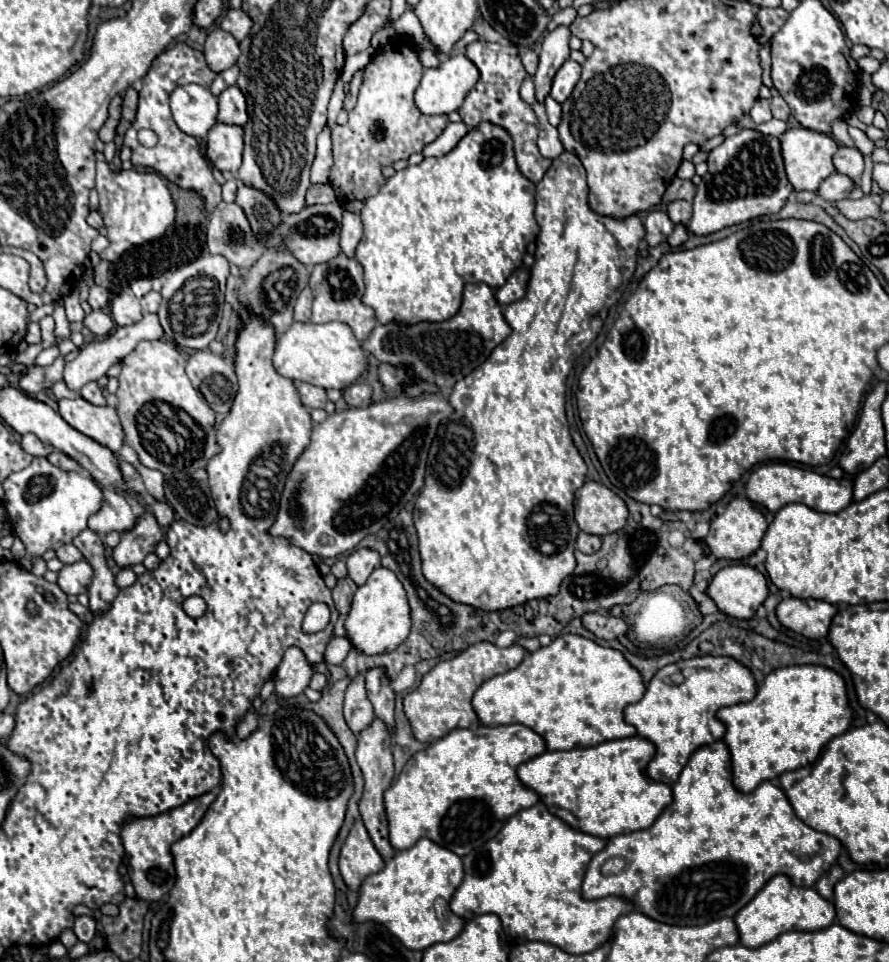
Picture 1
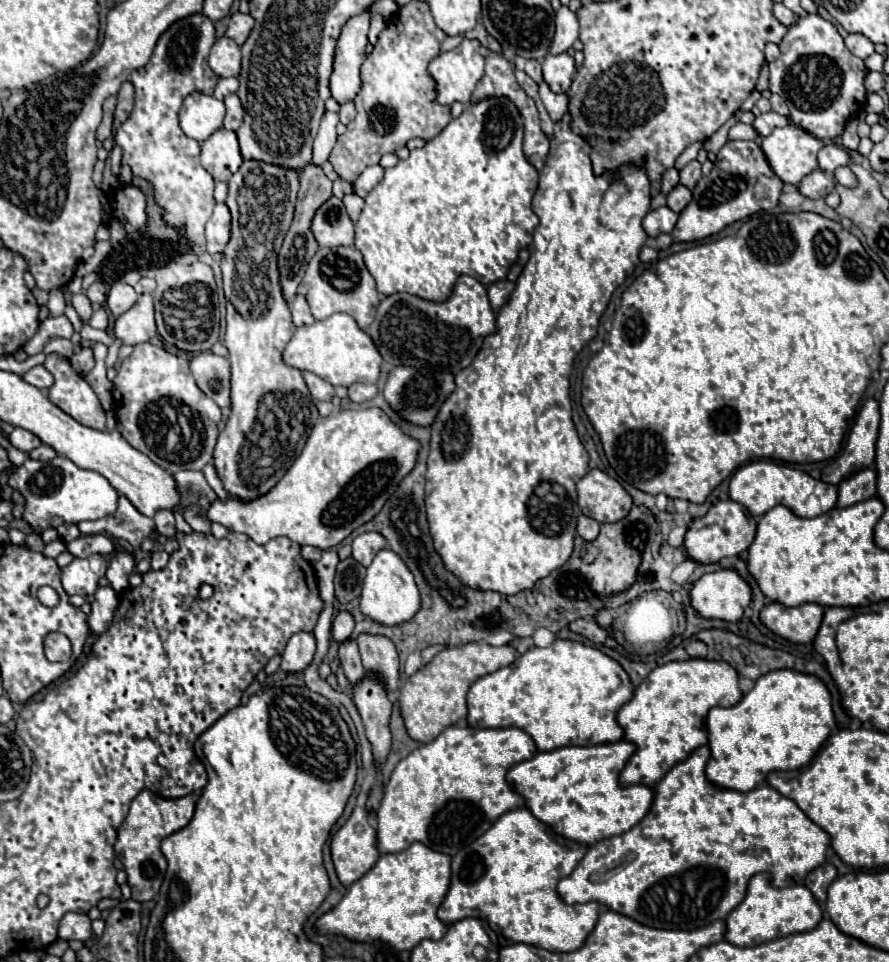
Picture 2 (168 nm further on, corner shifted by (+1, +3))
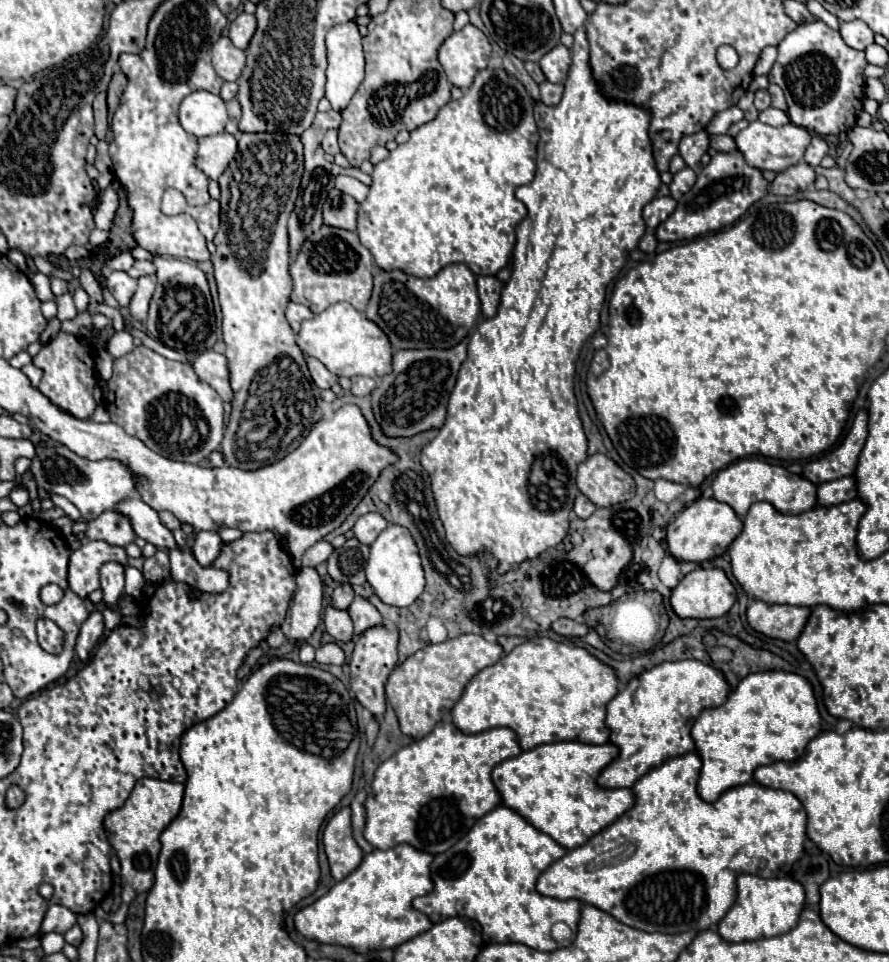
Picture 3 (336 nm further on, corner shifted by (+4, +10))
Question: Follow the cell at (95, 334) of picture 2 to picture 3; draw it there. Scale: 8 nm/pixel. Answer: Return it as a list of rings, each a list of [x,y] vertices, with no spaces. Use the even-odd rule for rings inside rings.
[[[127,331],[115,333],[115,335],[107,341],[107,351],[109,351],[113,357],[123,357],[123,355],[127,355],[131,349],[133,349],[133,337],[131,337]]]

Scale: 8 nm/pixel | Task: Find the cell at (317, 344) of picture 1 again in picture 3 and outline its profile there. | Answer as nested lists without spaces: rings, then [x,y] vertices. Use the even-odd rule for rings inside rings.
[[[335,303],[313,319],[303,321],[297,333],[297,345],[305,357],[315,357],[335,375],[363,375],[375,379],[391,373],[391,343],[387,335],[349,303]]]

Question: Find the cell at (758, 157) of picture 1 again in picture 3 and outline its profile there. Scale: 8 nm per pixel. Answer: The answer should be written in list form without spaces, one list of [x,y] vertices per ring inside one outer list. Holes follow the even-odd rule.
[[[739,149],[717,153],[711,157],[711,163],[699,171],[697,183],[691,187],[691,191],[677,201],[677,209],[669,215],[669,219],[655,229],[655,237],[659,241],[681,241],[709,231],[719,231],[735,223],[755,201],[763,199],[767,191],[769,183],[761,169],[751,167]]]

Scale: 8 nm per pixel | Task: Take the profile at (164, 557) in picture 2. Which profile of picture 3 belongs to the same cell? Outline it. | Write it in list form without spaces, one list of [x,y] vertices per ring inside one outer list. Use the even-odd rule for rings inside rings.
[[[159,549],[153,557],[145,559],[143,575],[145,575],[145,581],[151,585],[163,581],[169,575],[169,553]]]

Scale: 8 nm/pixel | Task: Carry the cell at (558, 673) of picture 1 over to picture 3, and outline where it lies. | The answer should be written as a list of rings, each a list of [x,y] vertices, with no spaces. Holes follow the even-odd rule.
[[[533,637],[503,655],[495,665],[479,671],[453,707],[453,723],[467,733],[491,727],[511,727],[523,751],[539,743],[575,739],[581,743],[607,743],[607,703],[617,695],[617,673],[585,647],[567,645],[549,637]]]

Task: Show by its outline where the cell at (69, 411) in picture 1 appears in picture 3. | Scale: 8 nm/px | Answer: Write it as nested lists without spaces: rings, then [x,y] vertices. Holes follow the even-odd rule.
[[[59,333],[55,339],[51,339],[47,345],[41,347],[33,363],[43,369],[43,379],[37,389],[45,397],[49,397],[57,407],[61,407],[63,411],[69,411],[77,419],[91,419],[97,407],[93,399],[97,373],[95,373],[95,359],[89,345],[85,345],[79,337]]]

